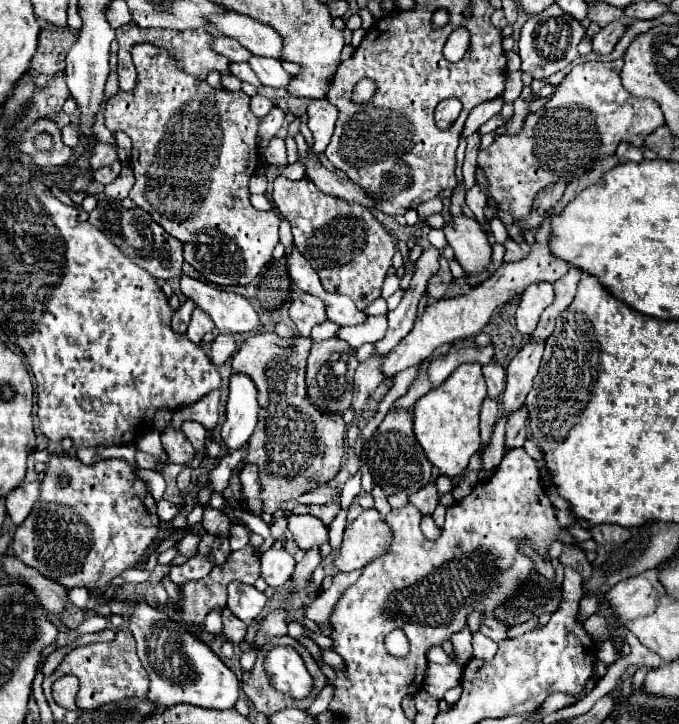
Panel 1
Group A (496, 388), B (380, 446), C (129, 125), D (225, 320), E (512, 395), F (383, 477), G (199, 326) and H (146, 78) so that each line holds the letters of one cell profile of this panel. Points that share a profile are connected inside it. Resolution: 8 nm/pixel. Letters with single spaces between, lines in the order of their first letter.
A
B F
C H
D
E
G

